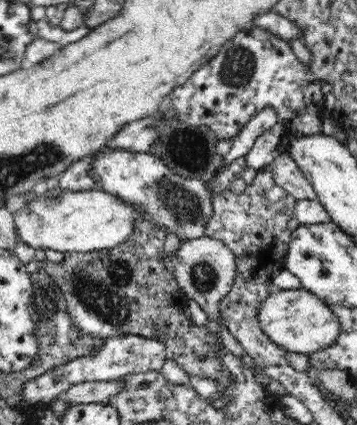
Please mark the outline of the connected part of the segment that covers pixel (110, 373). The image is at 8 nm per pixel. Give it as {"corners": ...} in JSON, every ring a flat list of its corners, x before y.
{"corners":[[125,334,105,339,104,344,93,355,84,355,66,364,54,367,44,374,25,382,21,388,24,402,32,405,48,405,56,395,68,390,68,387,87,382,110,381,127,374,140,374,149,370,160,371,167,359,164,343,154,338]]}

